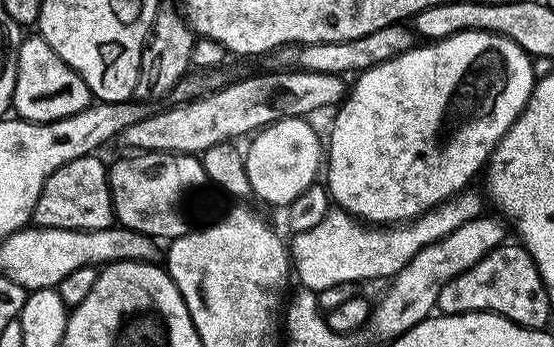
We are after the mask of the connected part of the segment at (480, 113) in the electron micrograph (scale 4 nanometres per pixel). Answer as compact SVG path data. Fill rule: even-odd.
M465 30L447 38L427 41L425 44L416 44L408 52L396 56L392 60L384 60L372 68L361 71L353 79L354 84L349 87L348 93L340 105L333 111L334 123L330 126L330 142L328 138L328 157L324 162L324 179L330 197L335 207L341 208L348 214L367 224L405 224L419 218L434 206L439 206L452 195L459 194L471 185L474 177L485 171L492 152L500 144L500 140L512 128L512 124L522 115L522 110L528 104L530 93L534 90L536 75L534 64L529 54L516 44L516 40L508 40L508 36L493 34L487 30Z

